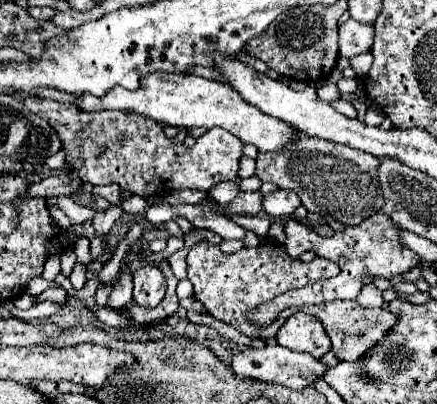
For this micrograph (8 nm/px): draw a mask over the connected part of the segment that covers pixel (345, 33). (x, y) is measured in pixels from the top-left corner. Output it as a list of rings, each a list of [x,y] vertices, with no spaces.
[[[348,20],[338,28],[338,48],[342,58],[354,58],[372,48],[374,32],[370,24],[360,24],[356,20]]]

